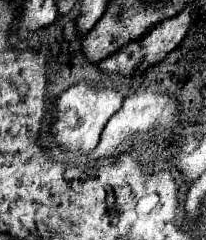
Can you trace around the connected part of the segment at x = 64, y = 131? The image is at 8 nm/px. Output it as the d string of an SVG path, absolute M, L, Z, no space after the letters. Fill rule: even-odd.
M78 83L58 97L56 115L54 115L54 121L50 127L50 135L54 137L56 145L60 145L68 151L90 153L100 141L100 133L102 133L104 125L120 109L120 105L122 105L122 93L118 93L114 87L96 89L94 85Z

